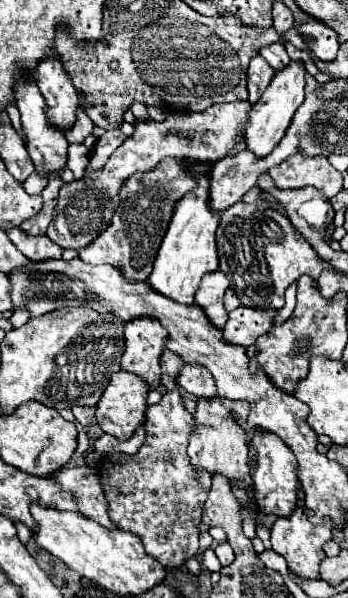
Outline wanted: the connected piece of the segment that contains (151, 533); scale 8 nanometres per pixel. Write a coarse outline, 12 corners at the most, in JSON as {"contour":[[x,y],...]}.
{"contour":[[180,391],[106,457],[110,519],[164,567],[196,557],[210,473],[190,463]]}

